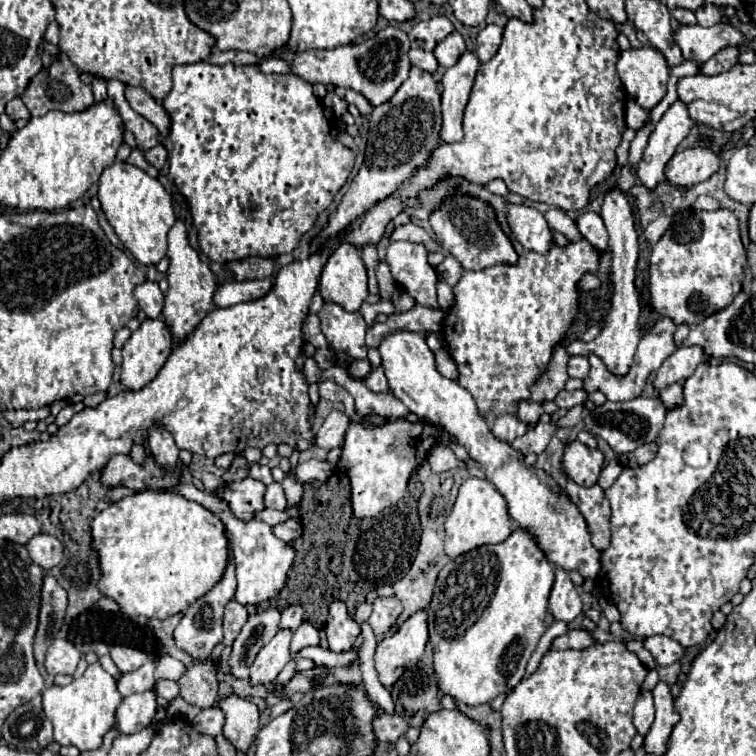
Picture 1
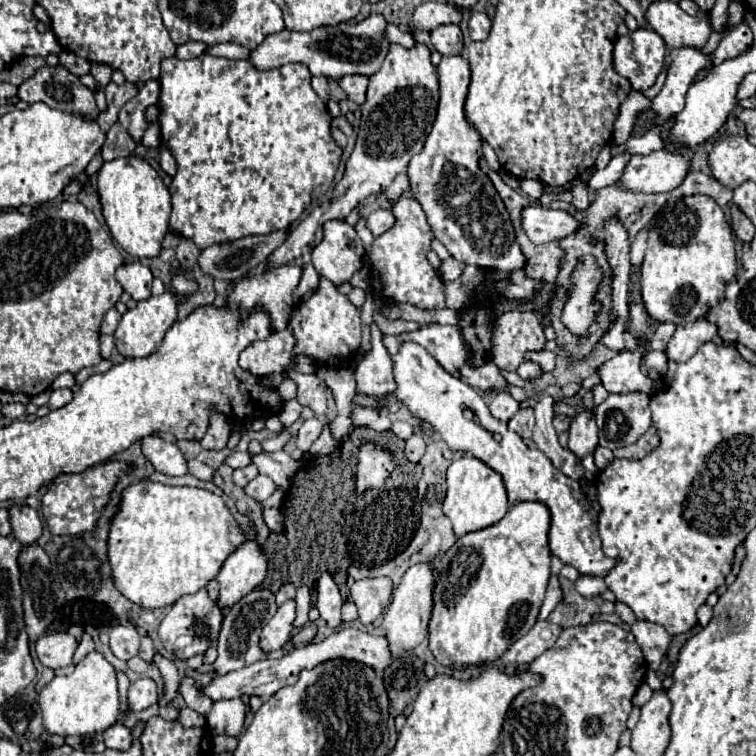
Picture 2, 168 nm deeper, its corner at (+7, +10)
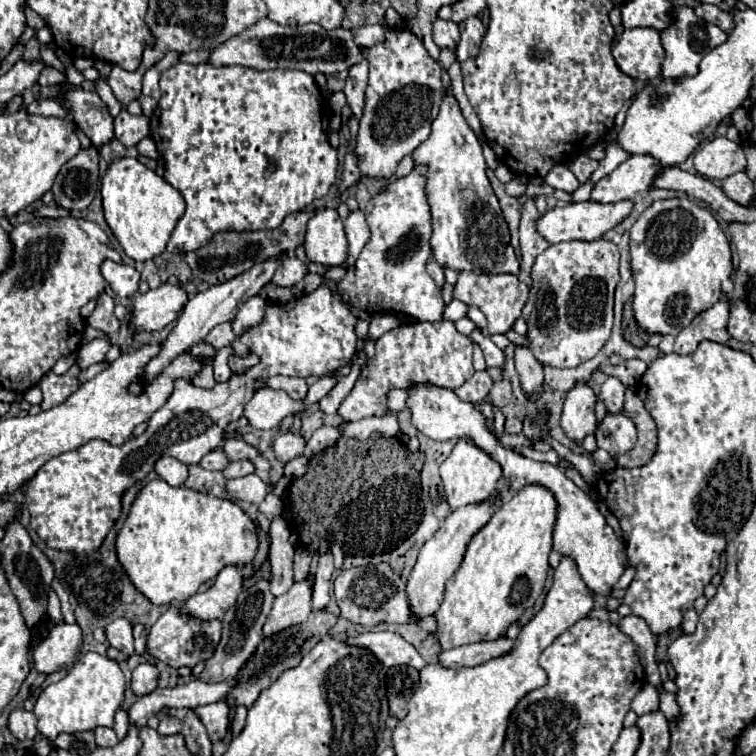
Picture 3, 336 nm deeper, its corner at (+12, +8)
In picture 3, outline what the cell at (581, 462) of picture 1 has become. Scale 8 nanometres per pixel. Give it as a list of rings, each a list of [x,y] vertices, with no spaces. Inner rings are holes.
[[[578,381],[566,393],[562,429],[566,431],[566,435],[570,439],[582,441],[588,433],[594,433],[594,429],[596,429],[594,405],[596,405],[596,393],[584,381]]]

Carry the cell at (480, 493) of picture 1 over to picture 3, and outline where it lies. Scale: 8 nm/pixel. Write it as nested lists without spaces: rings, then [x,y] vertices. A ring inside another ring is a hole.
[[[460,439],[452,453],[448,455],[448,459],[440,465],[440,475],[446,487],[446,497],[452,509],[464,507],[468,503],[480,503],[484,499],[488,499],[490,495],[500,491],[502,485],[502,467],[500,463],[496,463],[486,451],[480,451],[480,447],[476,447],[470,439]]]

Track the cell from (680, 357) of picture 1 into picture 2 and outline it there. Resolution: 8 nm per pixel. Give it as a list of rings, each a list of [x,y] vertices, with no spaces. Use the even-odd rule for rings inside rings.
[[[697,319],[691,325],[679,327],[665,349],[667,359],[677,361],[677,363],[685,363],[687,359],[691,359],[695,355],[695,351],[705,341],[711,341],[715,335],[717,335],[717,327],[705,319]]]

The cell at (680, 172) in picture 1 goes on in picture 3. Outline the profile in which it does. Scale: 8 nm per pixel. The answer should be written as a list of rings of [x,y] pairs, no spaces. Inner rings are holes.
[[[630,155],[616,171],[612,171],[612,175],[594,183],[590,201],[616,203],[634,199],[636,193],[650,189],[650,183],[660,169],[660,163],[648,155]]]

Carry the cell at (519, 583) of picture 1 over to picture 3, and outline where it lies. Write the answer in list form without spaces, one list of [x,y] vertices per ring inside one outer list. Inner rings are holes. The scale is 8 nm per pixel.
[[[526,485],[474,535],[436,611],[438,641],[442,649],[500,639],[506,627],[534,605],[546,583],[556,509],[558,503],[550,489],[544,485]]]

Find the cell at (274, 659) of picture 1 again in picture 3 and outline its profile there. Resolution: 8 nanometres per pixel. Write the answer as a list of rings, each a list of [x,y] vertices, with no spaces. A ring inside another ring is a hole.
[[[312,579],[296,581],[288,593],[274,599],[274,607],[264,623],[264,637],[274,635],[286,627],[300,625],[312,611]]]

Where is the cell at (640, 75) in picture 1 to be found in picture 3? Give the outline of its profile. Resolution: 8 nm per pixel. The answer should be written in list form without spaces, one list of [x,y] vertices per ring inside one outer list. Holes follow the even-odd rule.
[[[652,27],[624,29],[612,45],[612,55],[618,67],[636,81],[652,81],[660,75],[664,47],[660,33]]]

